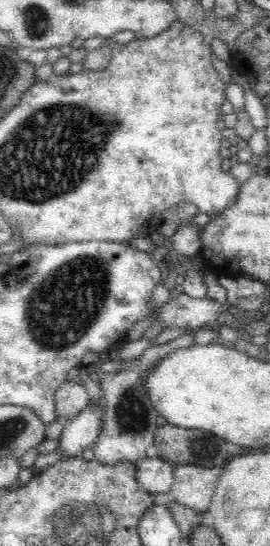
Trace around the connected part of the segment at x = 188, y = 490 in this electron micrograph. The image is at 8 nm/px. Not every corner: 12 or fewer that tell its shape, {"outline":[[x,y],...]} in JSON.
{"outline":[[174,465],[173,501],[204,513],[222,467]]}

